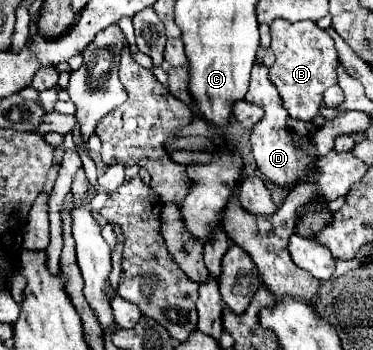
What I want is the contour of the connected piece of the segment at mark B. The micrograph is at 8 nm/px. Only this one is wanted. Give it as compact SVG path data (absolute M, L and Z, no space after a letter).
M276 18L270 24L270 32L270 48L276 56L276 62L272 64L268 78L276 86L282 98L282 106L288 110L290 116L298 120L312 120L314 116L318 116L324 90L336 84L338 54L334 48L334 40L330 38L330 34L326 34L326 30L318 28L318 24L310 20L290 24L282 18Z

